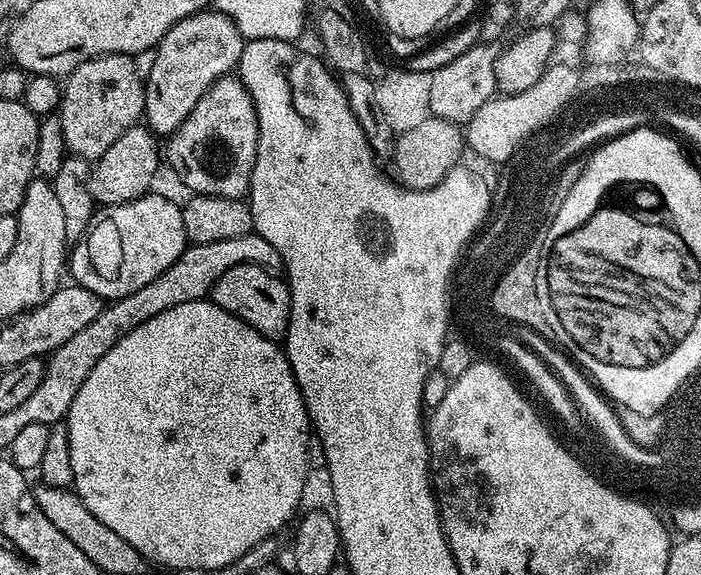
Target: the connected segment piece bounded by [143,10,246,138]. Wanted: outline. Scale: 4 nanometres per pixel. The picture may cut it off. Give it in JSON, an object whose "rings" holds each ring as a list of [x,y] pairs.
{"rings":[[[215,10],[195,12],[170,26],[155,47],[157,57],[144,80],[143,119],[147,127],[160,138],[176,132],[178,126],[190,118],[190,110],[198,106],[202,94],[239,65],[245,43],[232,19]]]}

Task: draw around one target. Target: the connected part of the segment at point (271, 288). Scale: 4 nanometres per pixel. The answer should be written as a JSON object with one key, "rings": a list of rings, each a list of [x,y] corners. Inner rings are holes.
{"rings":[[[257,264],[230,266],[230,270],[226,270],[222,274],[222,278],[218,278],[218,282],[214,282],[210,299],[222,310],[226,310],[242,322],[254,326],[254,330],[258,330],[258,334],[277,342],[283,341],[288,334],[292,295],[287,283],[281,277],[279,280],[276,275],[277,273],[273,269],[263,268]]]}

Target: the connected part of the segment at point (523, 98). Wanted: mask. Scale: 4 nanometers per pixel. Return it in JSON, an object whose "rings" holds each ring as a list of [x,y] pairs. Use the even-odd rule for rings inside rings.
{"rings":[[[572,62],[564,68],[550,66],[530,90],[522,90],[522,94],[513,96],[497,94],[487,100],[466,125],[466,144],[470,152],[489,160],[494,166],[505,165],[515,151],[523,149],[525,139],[532,137],[541,126],[546,126],[552,112],[571,95],[580,73],[581,69]]]}

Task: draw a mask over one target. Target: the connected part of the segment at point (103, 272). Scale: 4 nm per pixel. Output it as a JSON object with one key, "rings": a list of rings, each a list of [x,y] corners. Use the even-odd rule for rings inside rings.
{"rings":[[[149,194],[125,204],[110,204],[92,215],[86,234],[81,240],[75,241],[70,252],[70,276],[72,272],[71,279],[75,283],[98,294],[105,302],[120,300],[126,294],[134,294],[134,290],[142,290],[146,282],[154,282],[162,270],[174,266],[189,243],[186,226],[182,226],[182,207],[179,203],[175,204],[164,196]]]}

